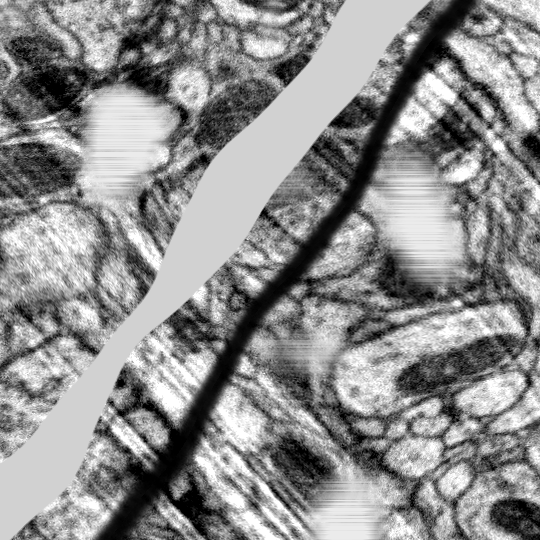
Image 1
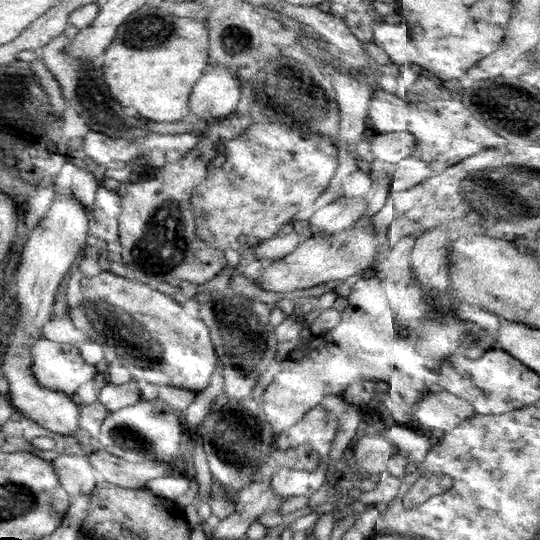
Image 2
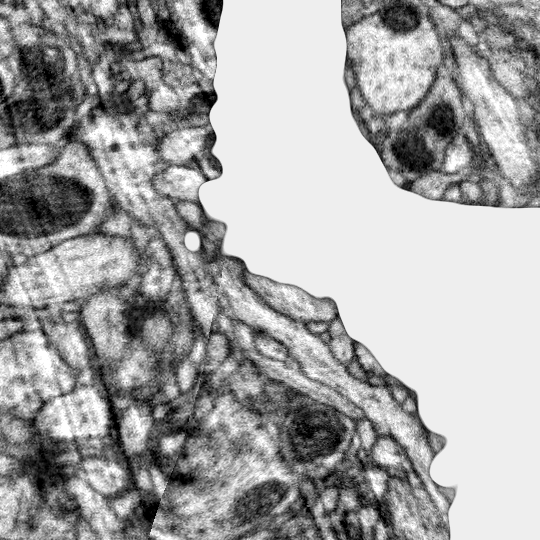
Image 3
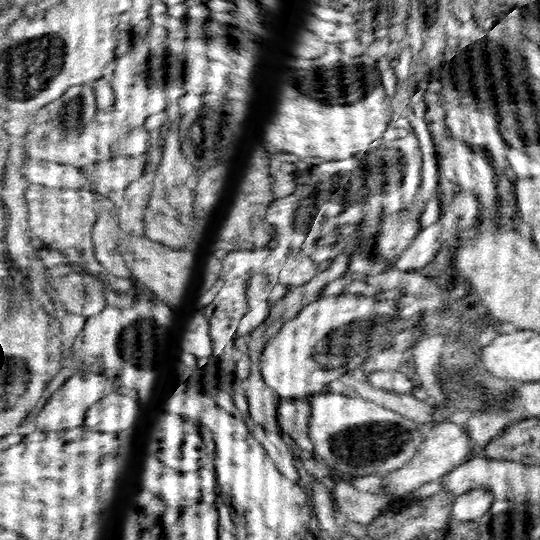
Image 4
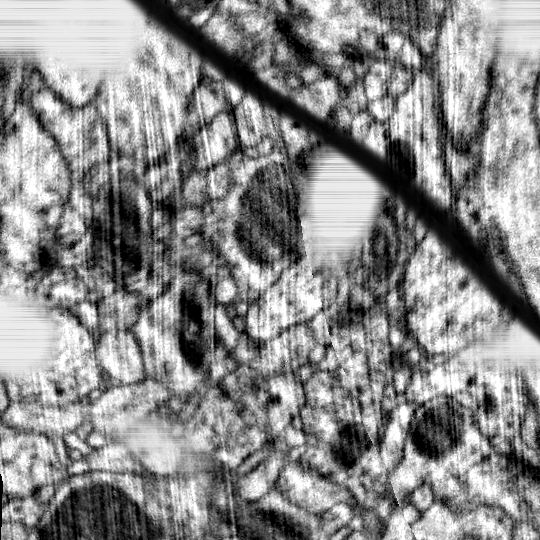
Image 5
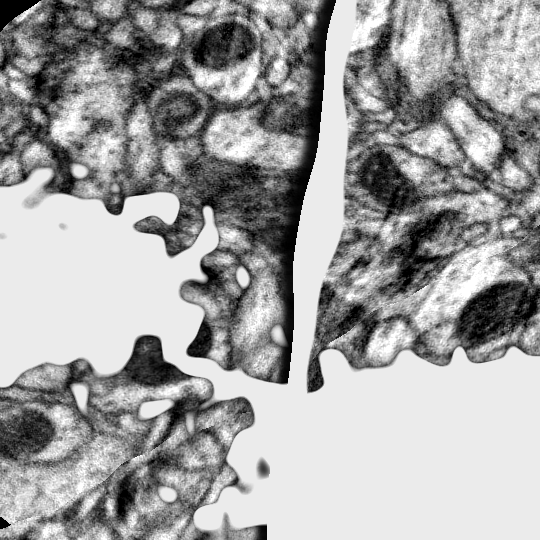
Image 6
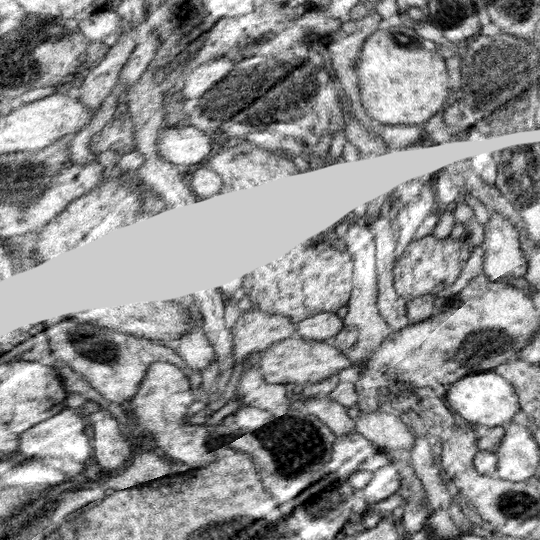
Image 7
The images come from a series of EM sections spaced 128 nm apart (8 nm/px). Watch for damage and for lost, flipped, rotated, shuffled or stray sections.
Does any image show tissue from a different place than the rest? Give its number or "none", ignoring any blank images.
5

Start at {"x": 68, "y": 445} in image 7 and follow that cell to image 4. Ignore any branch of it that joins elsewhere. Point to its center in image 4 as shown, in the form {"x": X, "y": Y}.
{"x": 114, "y": 414}

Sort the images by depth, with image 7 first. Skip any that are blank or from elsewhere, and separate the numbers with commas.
7, 3, 1, 2, 6, 4

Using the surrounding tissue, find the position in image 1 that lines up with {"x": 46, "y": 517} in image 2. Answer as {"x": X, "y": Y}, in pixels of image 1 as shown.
{"x": 481, "y": 538}

